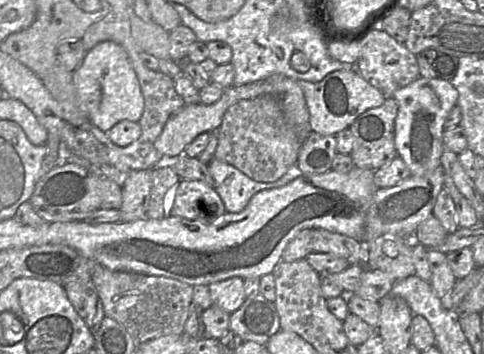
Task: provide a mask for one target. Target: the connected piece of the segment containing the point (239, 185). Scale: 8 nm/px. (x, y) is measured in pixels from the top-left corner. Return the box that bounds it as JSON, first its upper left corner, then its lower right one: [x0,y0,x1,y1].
[207,158,303,213]

